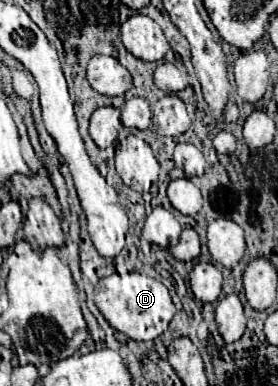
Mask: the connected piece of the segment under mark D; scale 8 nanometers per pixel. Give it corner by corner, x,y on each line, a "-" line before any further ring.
113,273
109,277
99,279
95,287
95,305
113,329
125,333
135,341
157,339
168,330
169,323
175,315
175,305
167,287
161,281
151,279
143,273
127,273
123,277
119,273

